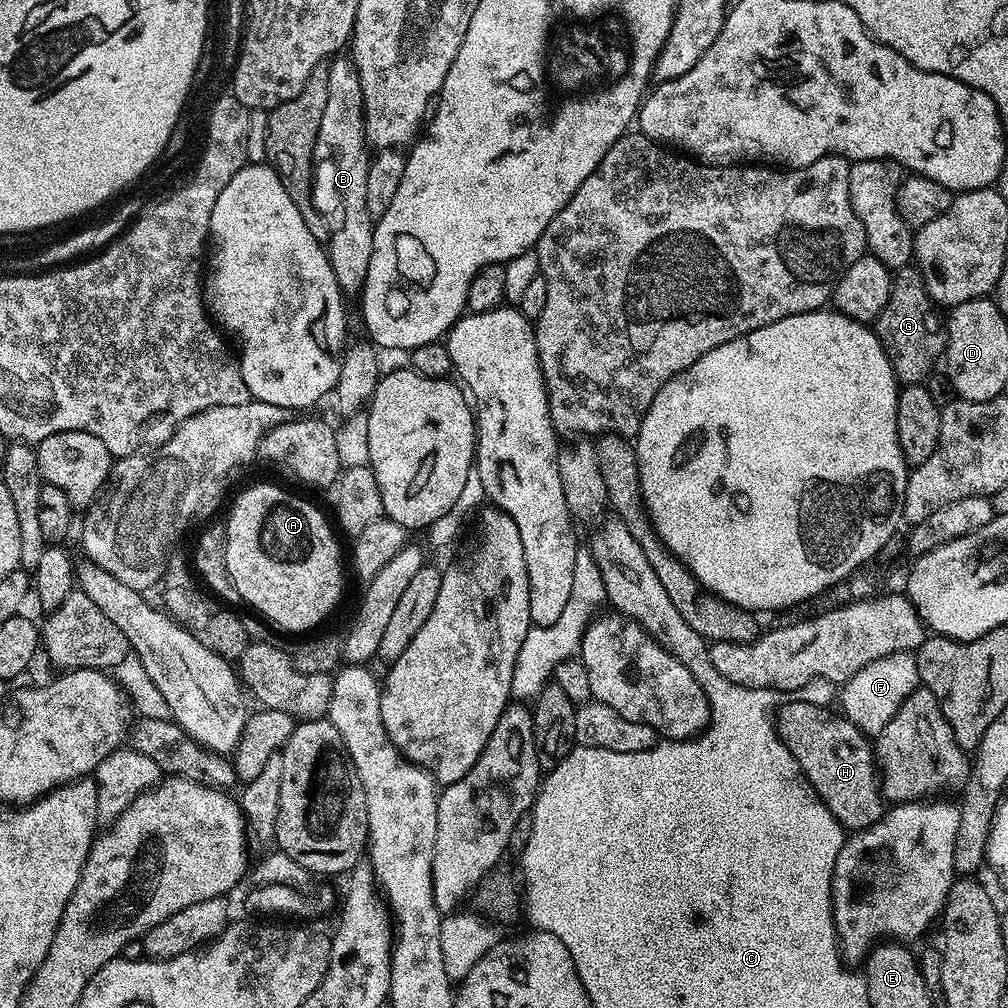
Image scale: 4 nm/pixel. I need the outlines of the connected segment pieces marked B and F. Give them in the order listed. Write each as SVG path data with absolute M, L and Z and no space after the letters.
M333 59L327 65L326 110L322 112L312 155L312 201L318 214L326 218L326 251L334 270L334 278L341 293L351 298L364 287L370 266L374 222L366 210L366 174L370 163L370 145L364 138L364 102L360 99L360 83L351 59L340 59Z
M895 652L886 658L875 659L843 683L840 694L841 706L839 705L841 713L854 722L865 735L874 738L901 708L905 698L916 690L919 679L917 660L913 653Z

